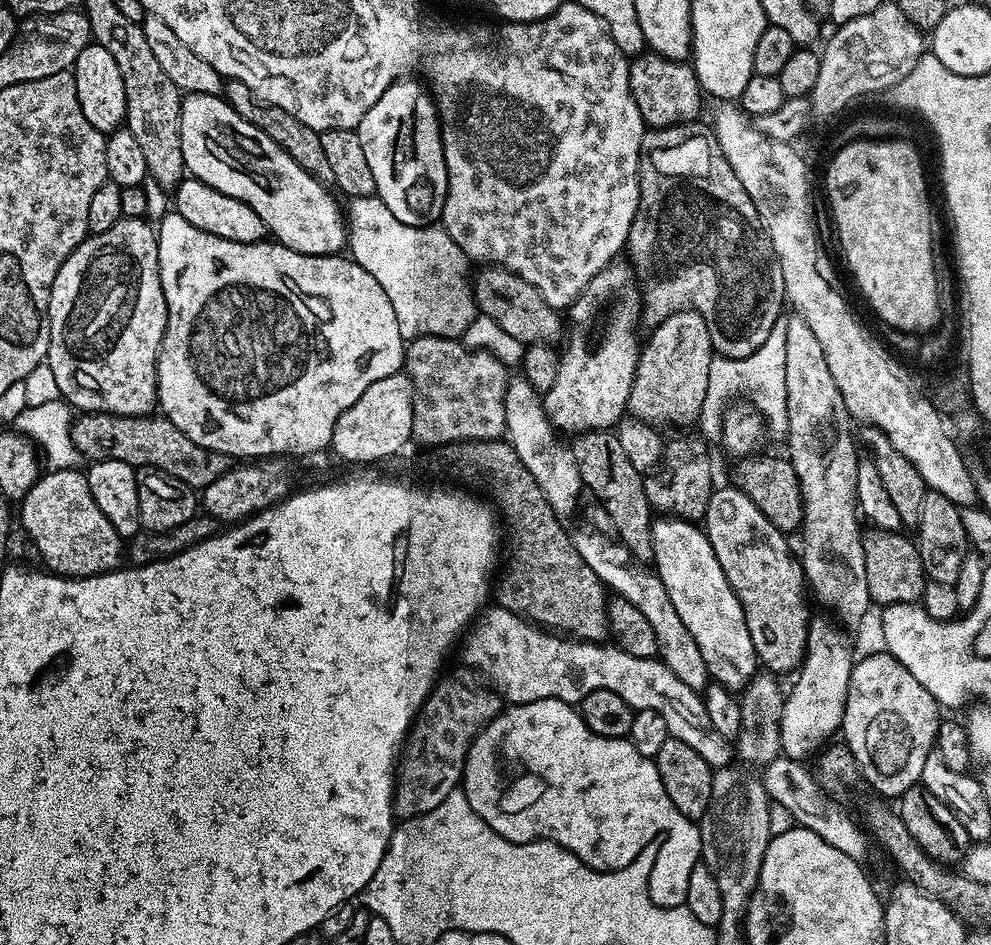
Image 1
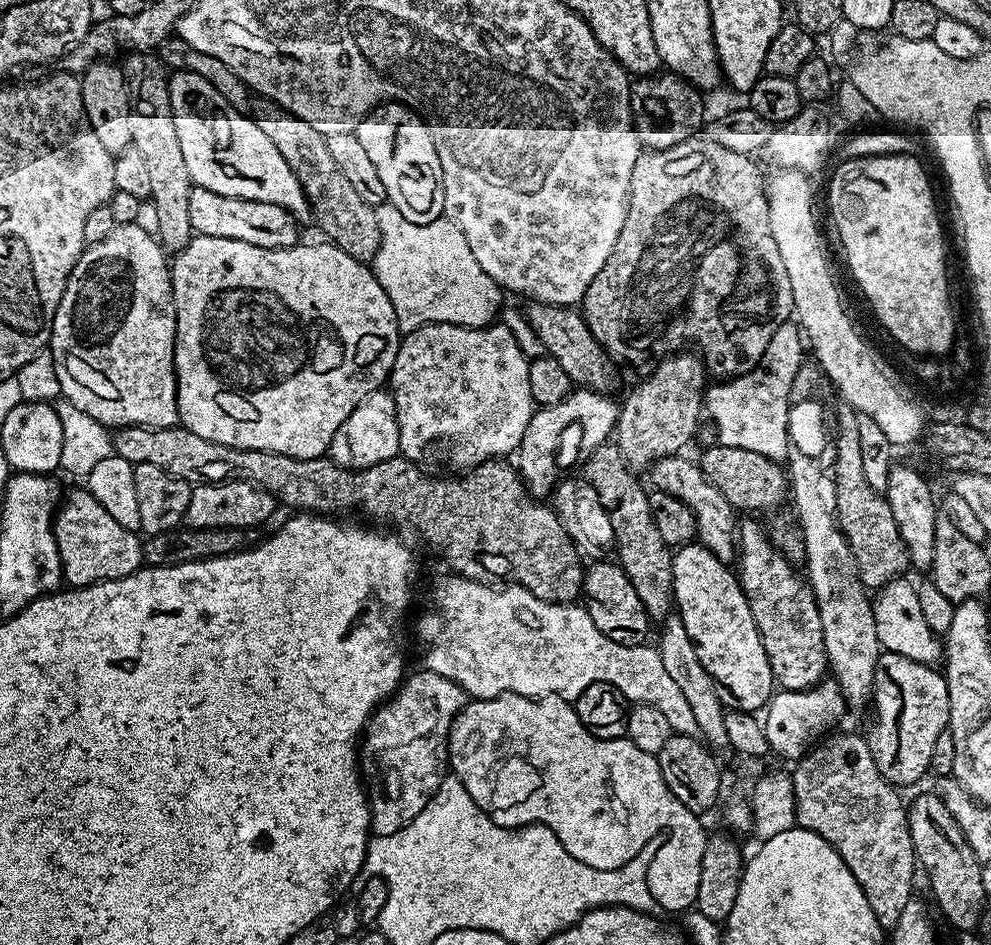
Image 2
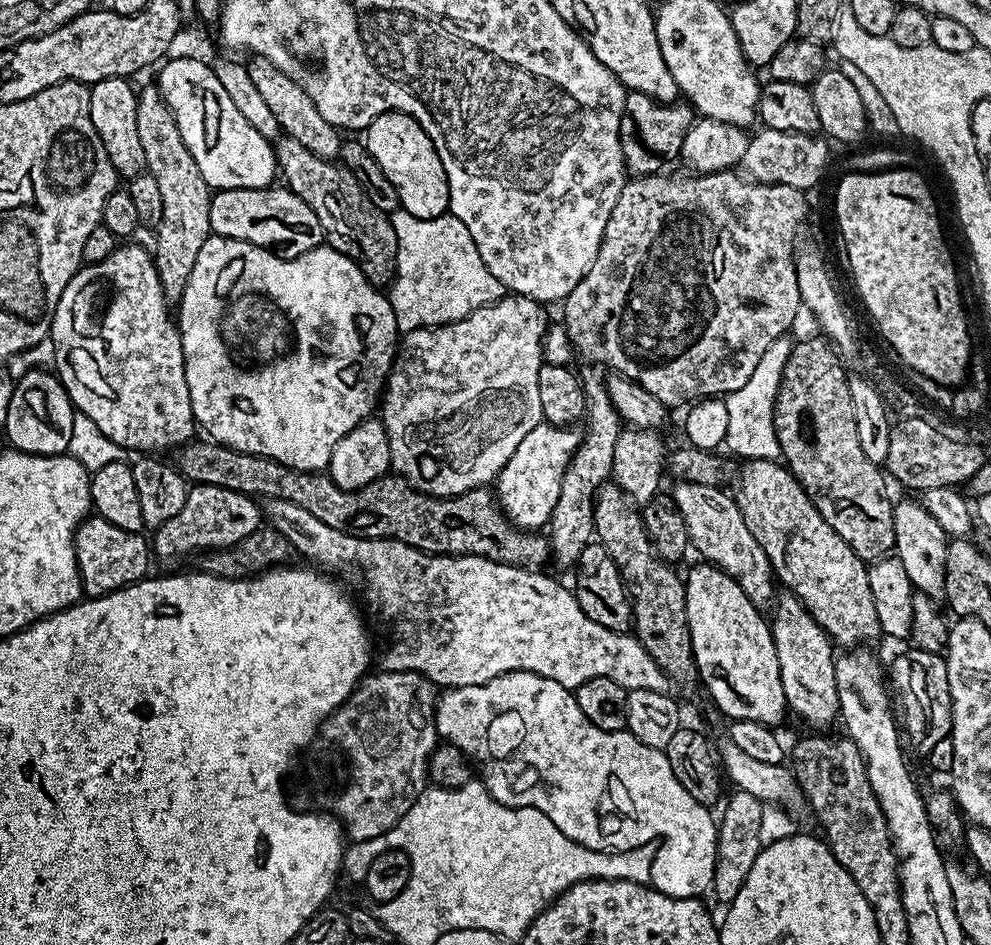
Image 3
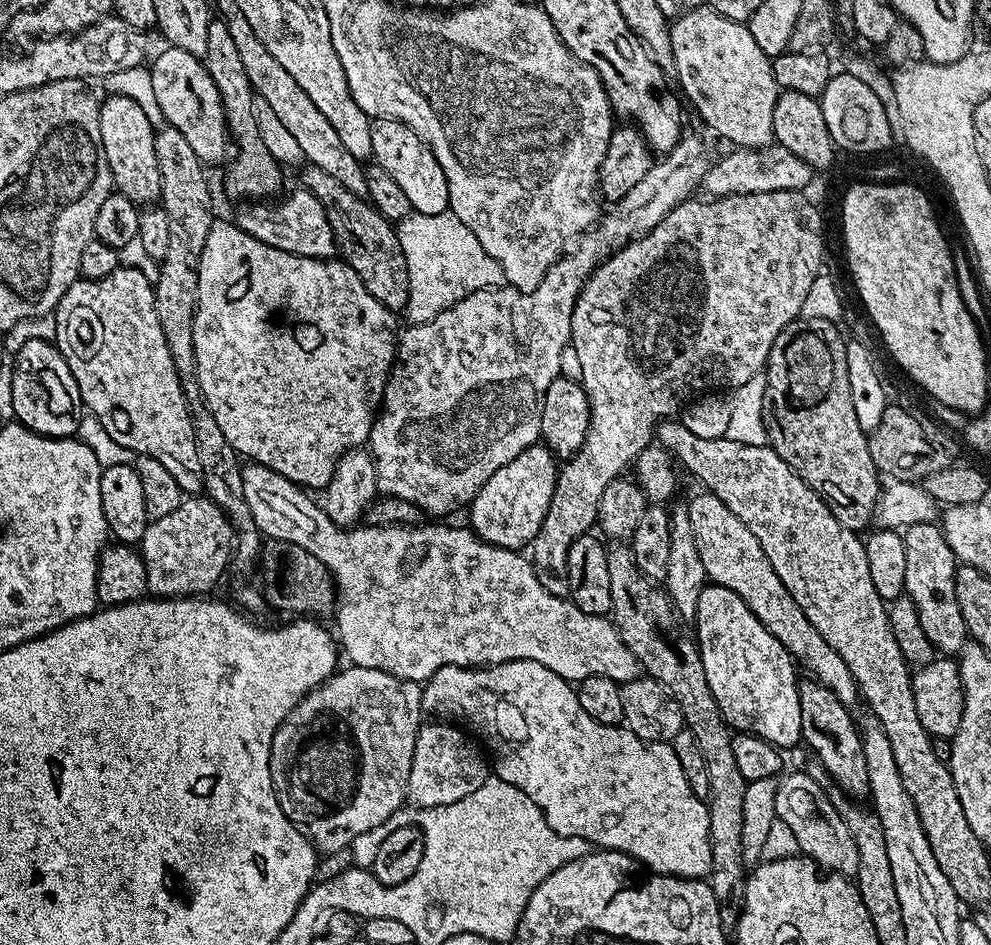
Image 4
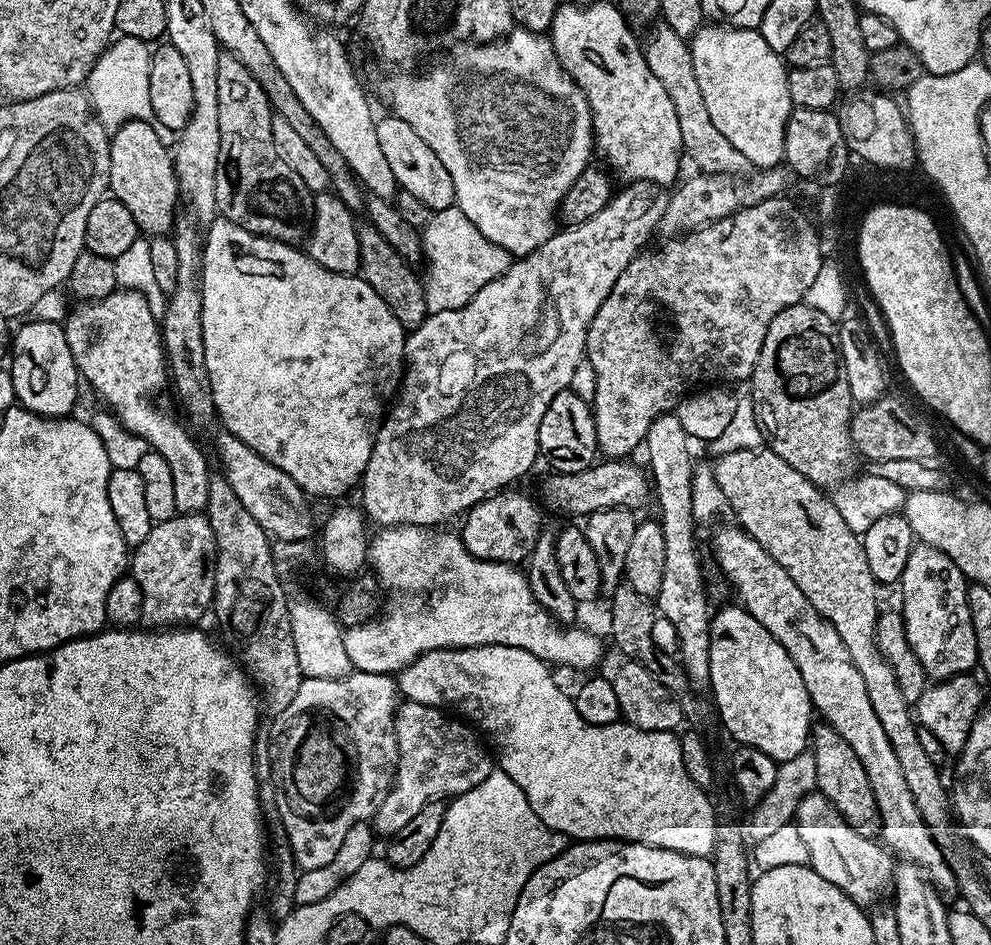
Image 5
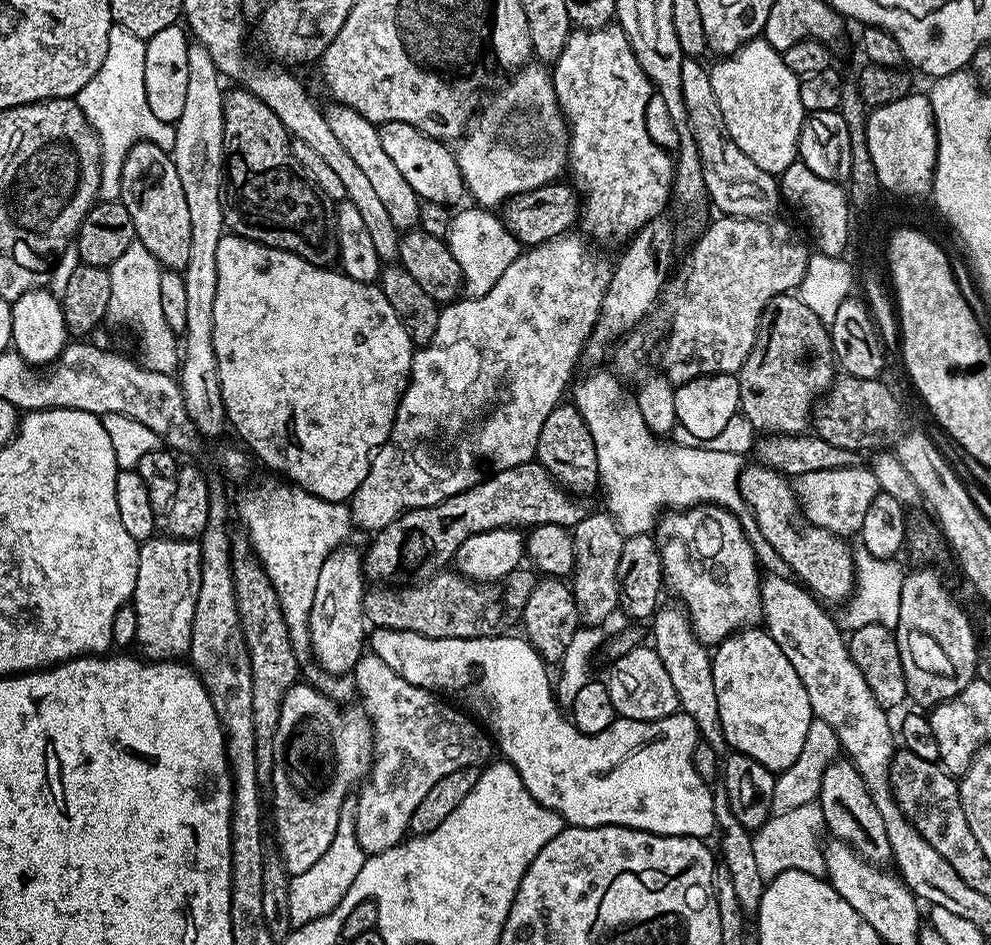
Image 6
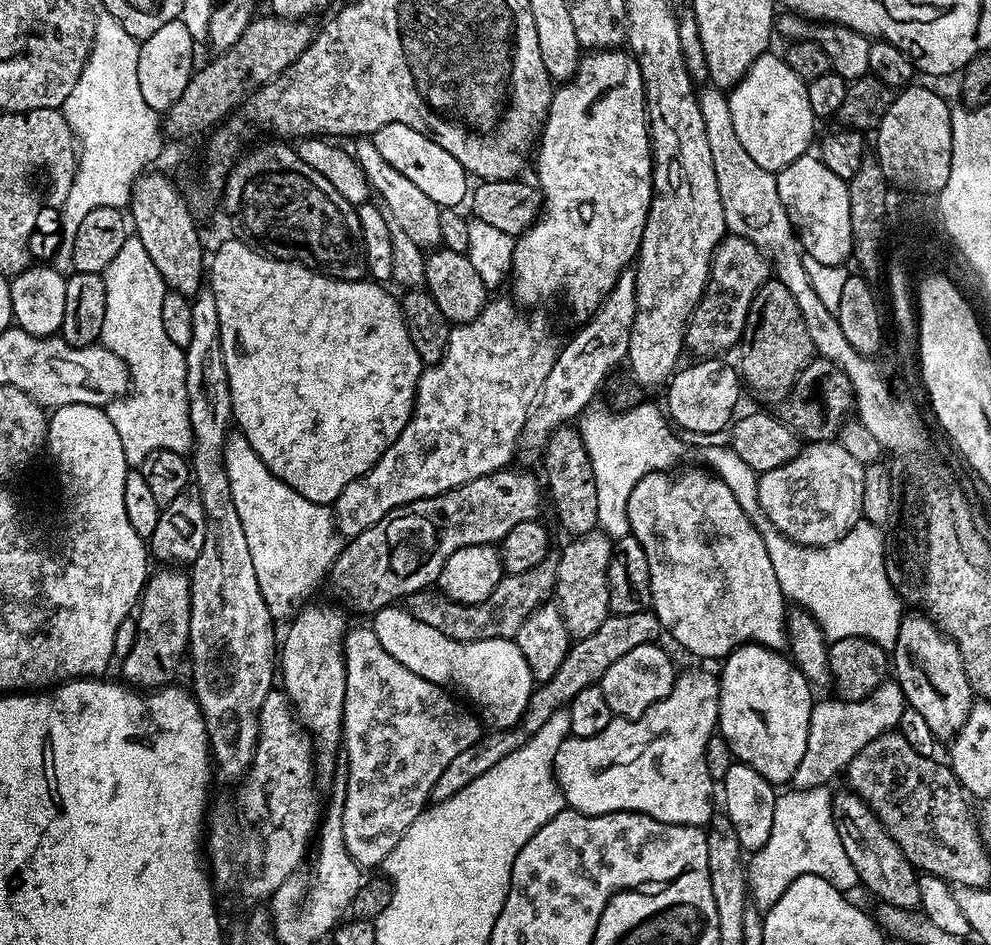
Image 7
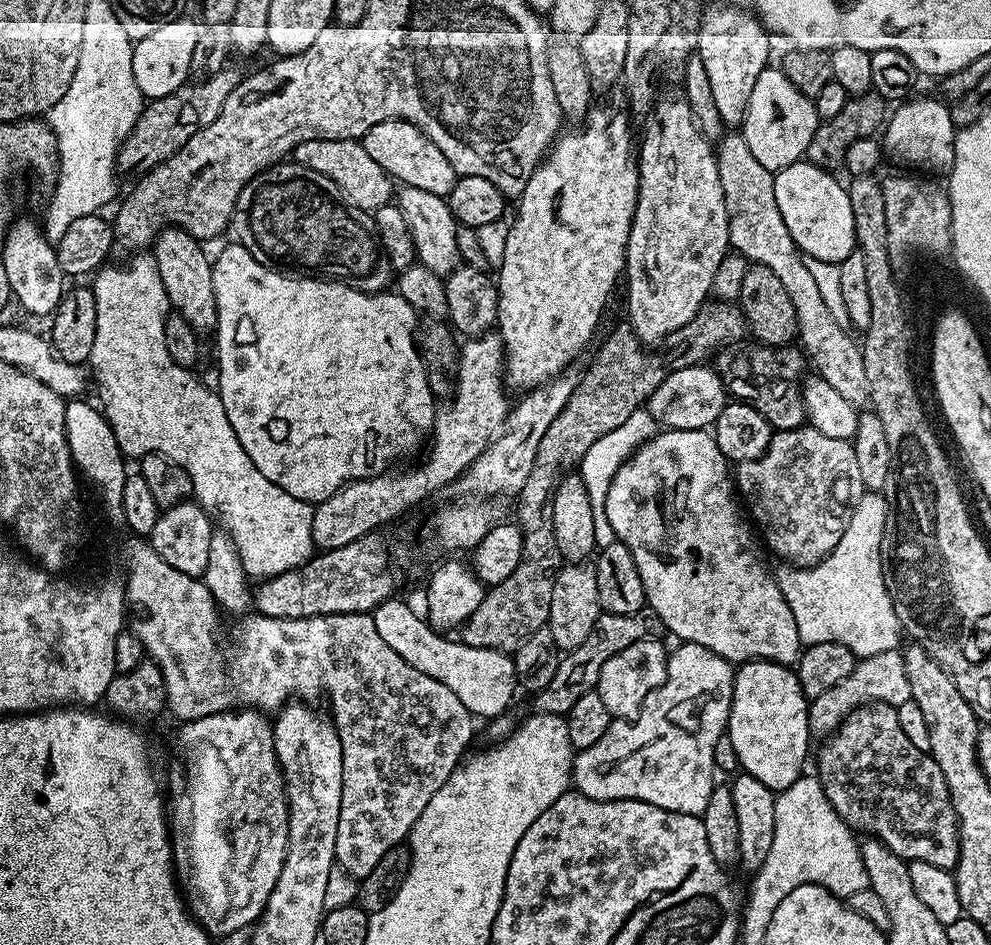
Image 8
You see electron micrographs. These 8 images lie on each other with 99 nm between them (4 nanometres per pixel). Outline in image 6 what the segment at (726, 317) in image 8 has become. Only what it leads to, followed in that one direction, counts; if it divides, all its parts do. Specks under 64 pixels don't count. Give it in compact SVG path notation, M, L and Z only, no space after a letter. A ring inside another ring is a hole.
M521 566L495 581L494 586L473 586L448 570L415 584L380 582L365 591L364 619L372 628L410 630L426 638L503 636L521 623L526 598L530 598L537 579L535 571Z

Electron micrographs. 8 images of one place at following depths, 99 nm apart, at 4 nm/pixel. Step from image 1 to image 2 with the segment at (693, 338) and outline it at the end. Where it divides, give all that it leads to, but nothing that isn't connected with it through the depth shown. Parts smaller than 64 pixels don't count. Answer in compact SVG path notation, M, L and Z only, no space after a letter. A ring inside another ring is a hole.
M692 350L673 352L651 369L652 373L619 405L614 443L633 470L651 469L656 460L675 456L697 435L706 391L704 361Z

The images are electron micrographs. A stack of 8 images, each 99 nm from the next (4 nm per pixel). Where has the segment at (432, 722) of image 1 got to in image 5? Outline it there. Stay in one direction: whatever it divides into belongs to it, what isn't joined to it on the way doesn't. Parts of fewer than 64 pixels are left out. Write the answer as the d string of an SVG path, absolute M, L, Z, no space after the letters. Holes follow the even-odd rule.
M353 671L343 680L323 680L320 692L324 692L324 708L332 708L336 716L344 716L344 720L352 724L352 736L356 736L356 744L360 744L360 788L356 788L348 812L340 812L340 816L328 820L328 824L308 824L308 820L296 820L296 816L284 823L292 853L296 855L297 869L303 871L317 870L333 861L350 828L375 817L378 806L382 806L396 779L400 757L395 717L398 684L391 675Z

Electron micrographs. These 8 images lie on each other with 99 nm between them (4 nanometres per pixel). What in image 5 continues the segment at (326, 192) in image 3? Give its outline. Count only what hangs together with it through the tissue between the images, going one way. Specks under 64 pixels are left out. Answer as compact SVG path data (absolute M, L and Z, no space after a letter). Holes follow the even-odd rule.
M370 222L361 223L358 227L358 248L360 250L360 271L359 275L390 306L390 314L398 318L398 322L406 330L422 326L422 322L428 317L429 310L426 306L426 294L424 293L424 281L418 275L411 263L386 242L382 234L378 234L376 227Z

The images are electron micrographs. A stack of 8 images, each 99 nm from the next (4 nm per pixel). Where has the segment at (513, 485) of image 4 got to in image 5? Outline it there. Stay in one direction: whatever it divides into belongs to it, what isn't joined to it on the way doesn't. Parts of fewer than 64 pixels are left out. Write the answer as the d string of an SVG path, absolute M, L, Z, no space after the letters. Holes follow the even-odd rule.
M504 490L490 496L482 503L473 506L467 513L468 521L465 522L464 529L459 529L458 535L464 541L466 550L474 554L474 558L482 558L495 564L516 566L527 561L532 555L542 531L542 525L540 525L542 508L526 493L512 491L516 490Z

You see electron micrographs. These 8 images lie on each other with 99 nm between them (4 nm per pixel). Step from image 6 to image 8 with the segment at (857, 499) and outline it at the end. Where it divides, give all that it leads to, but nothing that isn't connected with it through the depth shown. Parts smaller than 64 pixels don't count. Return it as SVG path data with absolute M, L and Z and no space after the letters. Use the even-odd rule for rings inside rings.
M811 426L773 431L772 440L761 457L735 465L734 484L767 551L784 560L780 562L785 565L797 568L809 568L817 564L834 550L834 546L838 546L842 530L848 525L846 508L840 504L847 505L853 499L852 492L859 493L864 488L862 474L858 474L858 458L854 458L851 443L829 438Z

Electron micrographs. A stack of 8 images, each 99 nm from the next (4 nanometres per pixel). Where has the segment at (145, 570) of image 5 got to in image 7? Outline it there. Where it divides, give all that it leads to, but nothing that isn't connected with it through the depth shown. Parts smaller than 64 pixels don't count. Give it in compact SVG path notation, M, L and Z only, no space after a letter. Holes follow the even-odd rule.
M160 566L153 571L144 584L144 591L140 594L138 601L138 615L136 621L136 641L134 650L126 654L119 661L119 679L125 685L135 686L140 690L159 690L171 685L172 680L180 672L180 659L185 659L188 646L188 635L190 634L190 594L192 593L192 582L187 571L176 566Z

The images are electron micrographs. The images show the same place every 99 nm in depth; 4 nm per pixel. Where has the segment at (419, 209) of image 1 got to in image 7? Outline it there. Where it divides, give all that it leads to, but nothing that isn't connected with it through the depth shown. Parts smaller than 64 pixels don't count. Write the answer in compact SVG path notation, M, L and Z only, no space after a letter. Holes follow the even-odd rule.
M401 124L382 126L370 138L374 146L378 146L378 154L382 154L382 158L386 158L386 162L390 162L394 170L406 174L406 178L410 178L414 186L422 189L441 208L459 209L463 200L465 203L470 192L469 173L464 171L458 158L454 158L454 154L447 150L442 150L438 142L426 138L426 134L418 134L418 130L410 130L410 126Z

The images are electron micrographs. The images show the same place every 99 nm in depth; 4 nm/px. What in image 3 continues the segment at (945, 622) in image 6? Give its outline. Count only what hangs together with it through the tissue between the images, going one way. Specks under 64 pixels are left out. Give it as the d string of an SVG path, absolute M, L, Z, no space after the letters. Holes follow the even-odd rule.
M919 499L895 501L892 513L894 514L894 554L906 569L906 578L910 578L913 589L924 592L931 600L944 600L946 586L946 550L950 538L938 526L934 514L926 510Z

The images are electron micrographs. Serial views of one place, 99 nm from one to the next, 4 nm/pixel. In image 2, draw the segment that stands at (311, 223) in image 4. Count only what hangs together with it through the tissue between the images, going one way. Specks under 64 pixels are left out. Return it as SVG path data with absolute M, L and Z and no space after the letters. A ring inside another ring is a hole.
M193 187L190 194L190 222L193 233L214 238L234 238L263 248L293 248L301 243L297 221L285 208L274 202L254 202L246 198L230 198L205 188Z

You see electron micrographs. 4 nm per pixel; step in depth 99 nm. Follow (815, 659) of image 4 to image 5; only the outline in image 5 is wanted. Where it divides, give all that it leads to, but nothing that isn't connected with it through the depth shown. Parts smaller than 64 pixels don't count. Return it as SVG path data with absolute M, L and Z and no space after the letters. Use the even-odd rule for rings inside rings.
M735 523L724 524L713 534L712 556L717 566L724 571L725 578L732 580L742 607L758 618L758 622L762 622L762 626L766 626L766 630L770 630L770 634L783 646L786 654L794 658L794 666L798 666L798 674L802 674L806 694L810 694L812 707L819 719L838 730L838 734L846 738L850 750L858 754L866 770L866 778L870 780L870 790L874 790L874 802L878 802L880 836L888 851L901 861L917 864L932 881L937 892L955 893L955 874L951 872L942 850L935 844L931 830L918 812L914 795L910 794L910 787L902 774L902 765L871 706L866 683L858 667L851 661L850 653L837 630L814 610L809 599L798 590L797 583L782 566L751 534Z

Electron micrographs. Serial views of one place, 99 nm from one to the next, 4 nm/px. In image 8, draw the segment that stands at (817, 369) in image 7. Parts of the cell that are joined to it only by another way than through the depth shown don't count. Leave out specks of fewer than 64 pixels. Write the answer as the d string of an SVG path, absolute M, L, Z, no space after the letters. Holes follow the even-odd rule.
M740 342L735 346L725 347L715 360L725 393L737 401L752 404L773 429L799 428L805 423L801 380L805 375L806 357L799 347Z

